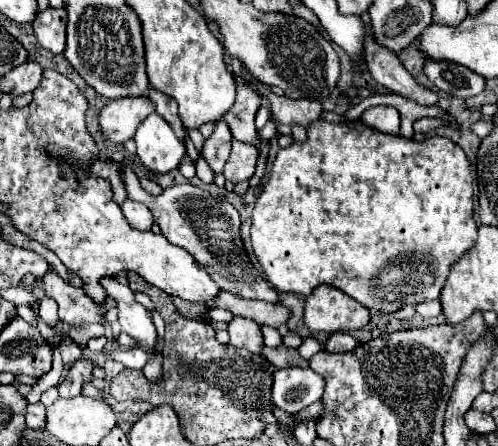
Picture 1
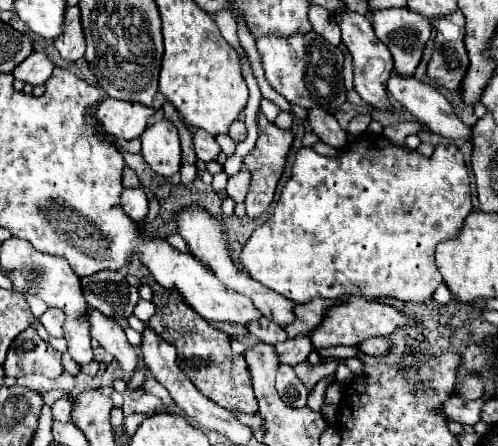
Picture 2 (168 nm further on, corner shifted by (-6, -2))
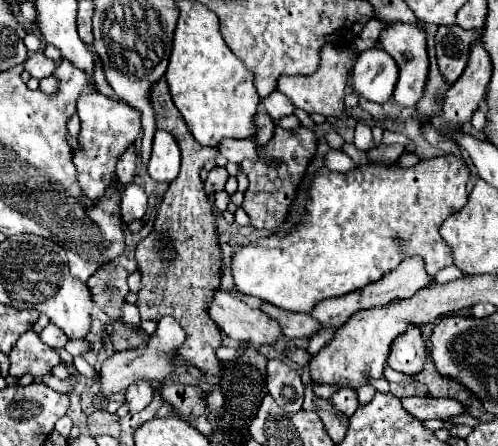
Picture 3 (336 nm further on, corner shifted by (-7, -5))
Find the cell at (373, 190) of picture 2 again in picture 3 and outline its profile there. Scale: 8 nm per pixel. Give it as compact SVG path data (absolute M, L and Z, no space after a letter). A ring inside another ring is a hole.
M440 155L440 157L434 157L434 159L426 159L426 161L420 161L416 163L414 167L410 169L400 169L398 165L374 165L374 163L366 163L366 165L360 165L356 167L354 171L350 173L332 173L328 169L322 169L314 179L312 179L312 185L310 185L310 199L306 203L306 213L302 217L302 225L292 231L290 235L286 237L278 237L278 235L270 235L270 237L264 237L264 239L258 239L246 247L242 247L234 257L232 257L232 277L234 277L234 287L236 291L244 293L244 295L252 295L252 297L258 297L270 305L276 305L280 309L286 309L286 311L296 311L296 313L312 313L312 309L316 307L316 303L324 301L324 299L330 299L330 297L340 297L340 295L346 295L346 293L352 293L356 289L362 289L366 287L368 283L374 283L378 281L386 271L392 271L398 267L398 263L404 259L404 257L422 257L426 261L426 271L428 275L436 275L440 269L452 265L452 249L448 249L448 243L440 237L440 225L452 215L456 213L458 209L462 209L468 201L468 191L466 191L466 183L468 183L468 165L464 159L456 157L456 155ZM396 239L402 239L402 245L396 243Z

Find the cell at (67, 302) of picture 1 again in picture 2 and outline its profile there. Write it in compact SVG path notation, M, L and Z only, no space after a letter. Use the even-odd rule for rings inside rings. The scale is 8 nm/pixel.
M91 308L87 312L87 322L91 322L91 336L119 360L125 372L133 372L137 366L137 354L127 342L123 328L113 318L107 318Z

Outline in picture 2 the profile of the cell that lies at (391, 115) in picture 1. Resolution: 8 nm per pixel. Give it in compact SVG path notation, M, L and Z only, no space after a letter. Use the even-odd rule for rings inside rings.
M339 8L333 12L335 16L335 22L337 26L341 28L341 40L343 44L347 46L347 50L351 52L353 56L353 68L355 68L355 80L353 80L353 86L357 90L357 94L367 102L371 104L373 108L377 110L393 110L391 102L387 100L387 78L393 70L393 58L387 50L387 46L375 38L375 32L373 32L373 26L371 22L367 20L367 16L361 16L357 12L351 12L347 8Z

